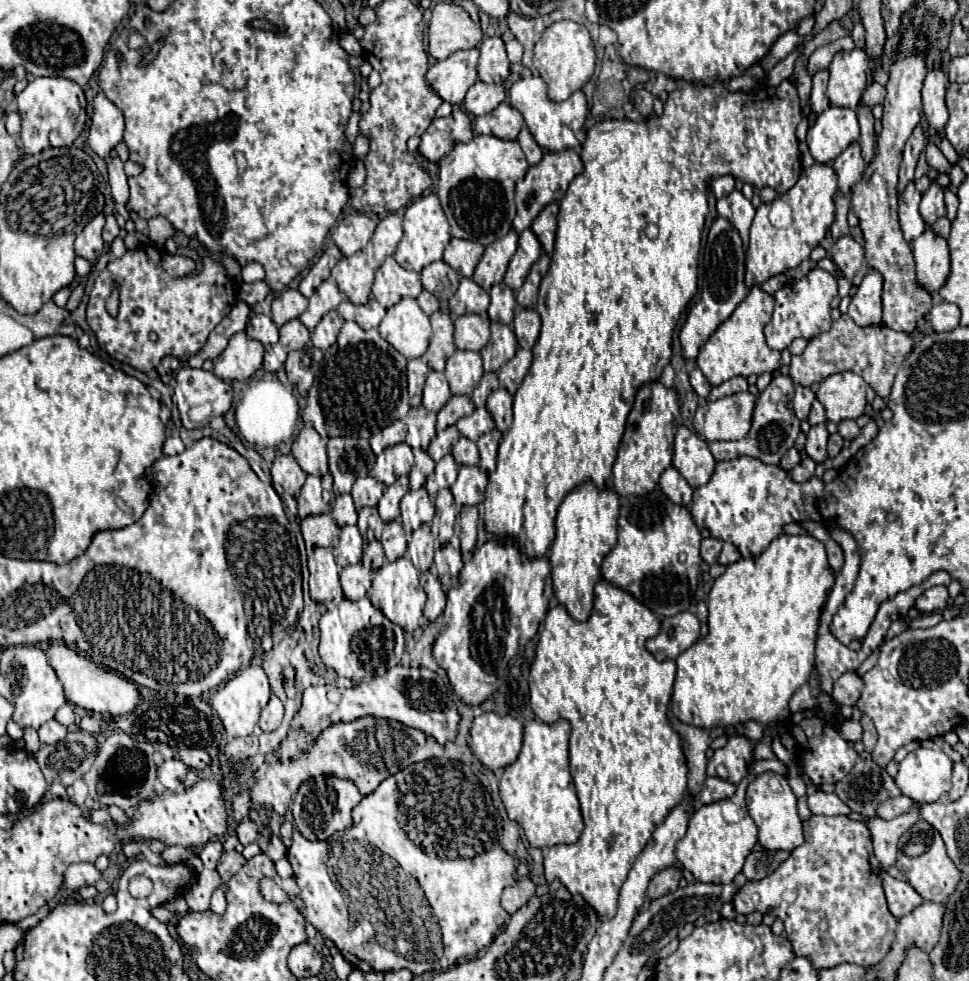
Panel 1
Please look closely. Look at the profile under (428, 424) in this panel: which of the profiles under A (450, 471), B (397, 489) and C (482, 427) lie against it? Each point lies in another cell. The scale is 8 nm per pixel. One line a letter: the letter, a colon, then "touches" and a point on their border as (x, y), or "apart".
A: apart
B: apart
C: apart

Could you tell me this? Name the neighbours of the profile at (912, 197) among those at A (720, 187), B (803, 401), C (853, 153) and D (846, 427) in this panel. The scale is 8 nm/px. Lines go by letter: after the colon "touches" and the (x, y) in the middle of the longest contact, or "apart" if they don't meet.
A: apart
B: apart
C: apart
D: apart

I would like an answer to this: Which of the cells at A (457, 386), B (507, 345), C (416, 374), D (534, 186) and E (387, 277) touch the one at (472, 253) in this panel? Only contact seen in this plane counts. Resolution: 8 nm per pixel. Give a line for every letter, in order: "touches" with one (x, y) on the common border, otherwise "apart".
A: apart
B: apart
C: apart
D: apart
E: apart

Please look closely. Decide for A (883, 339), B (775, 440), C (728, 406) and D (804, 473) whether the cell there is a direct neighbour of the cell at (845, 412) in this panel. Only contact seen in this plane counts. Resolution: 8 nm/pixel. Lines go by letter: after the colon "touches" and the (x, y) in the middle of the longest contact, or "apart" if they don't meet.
A: touches (847, 370)
B: apart
C: apart
D: apart

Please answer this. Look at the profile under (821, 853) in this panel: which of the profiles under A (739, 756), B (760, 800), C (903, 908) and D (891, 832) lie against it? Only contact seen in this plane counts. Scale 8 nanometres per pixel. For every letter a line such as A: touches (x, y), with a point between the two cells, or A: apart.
A: apart
B: touches (803, 838)
C: touches (885, 897)
D: touches (872, 849)

